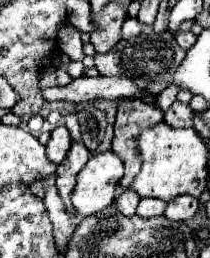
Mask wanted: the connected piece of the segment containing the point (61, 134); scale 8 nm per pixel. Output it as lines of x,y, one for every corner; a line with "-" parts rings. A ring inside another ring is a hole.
58,126
58,128
52,130
52,136
50,136
48,144
46,144
46,154
54,164
60,164
66,158
70,146
72,146
72,138
70,138
68,128

